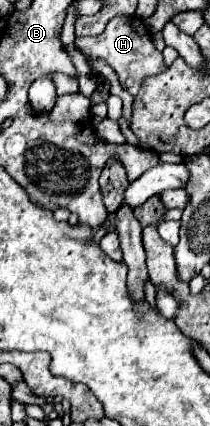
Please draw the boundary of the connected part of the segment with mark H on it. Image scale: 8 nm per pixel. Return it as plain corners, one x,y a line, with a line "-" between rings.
115,17
105,27
103,35
77,37
75,45
85,57
105,61
117,73
117,77
121,81
121,87
127,89
133,97
137,95
145,75
157,75
157,73
161,73
165,69
163,55
161,55
161,51
155,49
153,41
149,39
149,29
147,29
145,21
137,19
137,17

